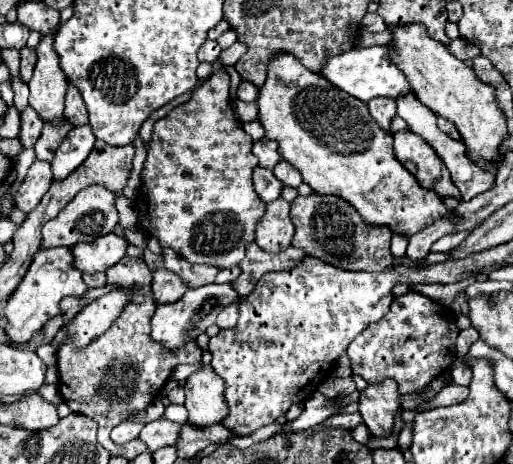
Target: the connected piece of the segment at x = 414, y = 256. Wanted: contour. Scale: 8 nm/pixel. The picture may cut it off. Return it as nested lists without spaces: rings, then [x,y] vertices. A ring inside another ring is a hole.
[[[440,222],[440,226],[432,226],[432,230],[422,230],[420,234],[416,234],[408,240],[406,256],[414,262],[422,260],[430,252],[430,246],[446,234],[452,234],[452,226],[448,226],[448,222]]]

